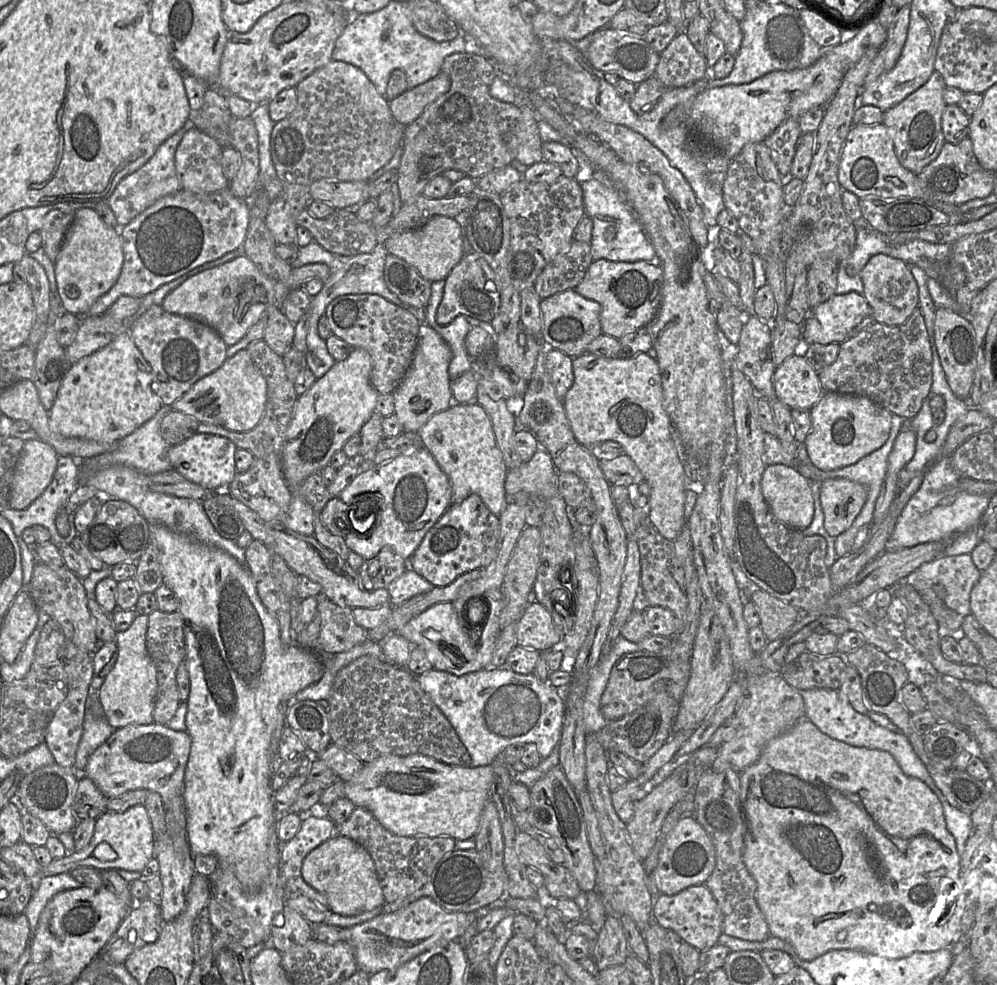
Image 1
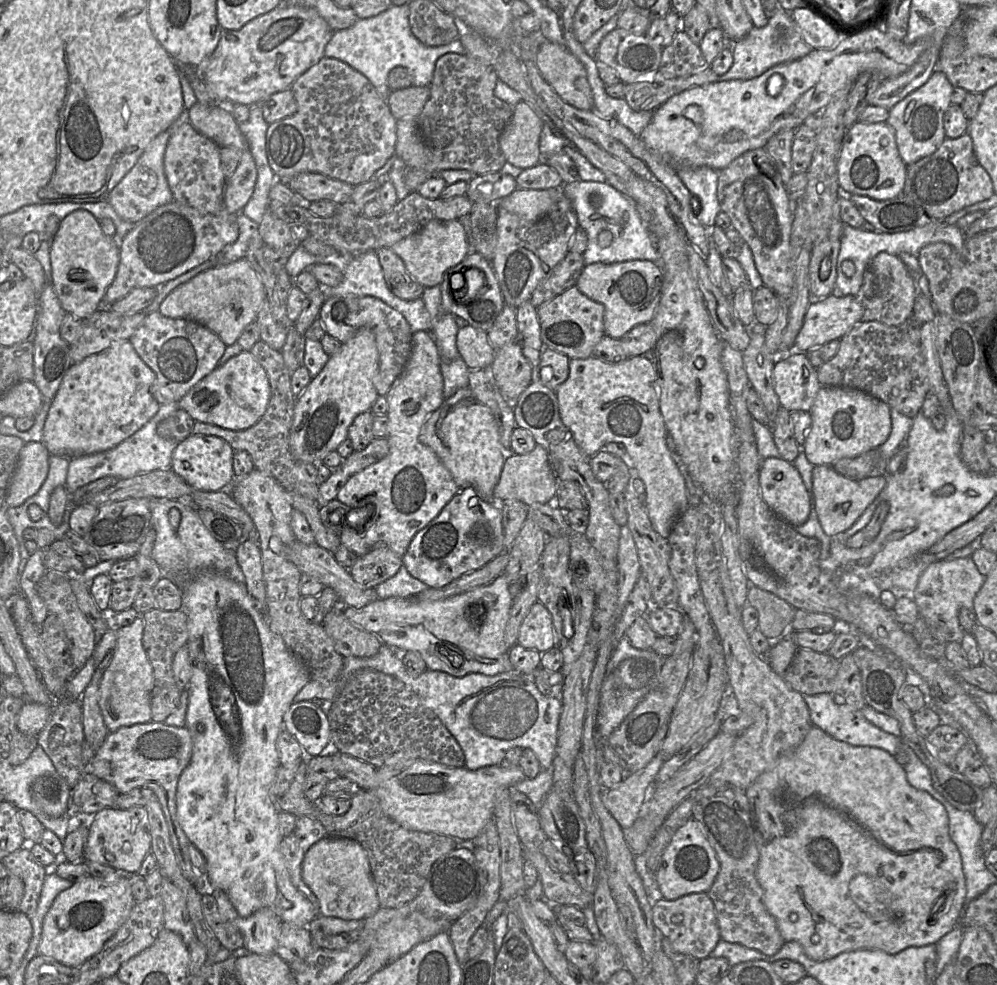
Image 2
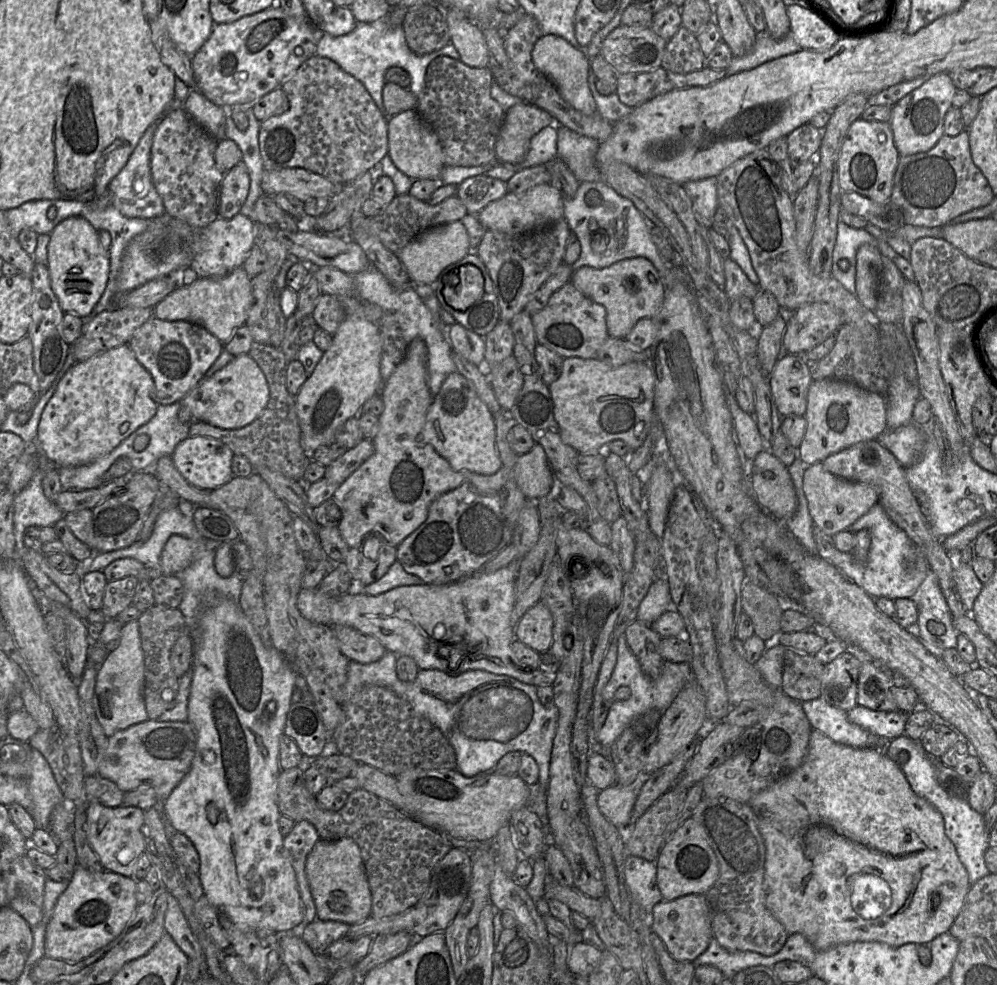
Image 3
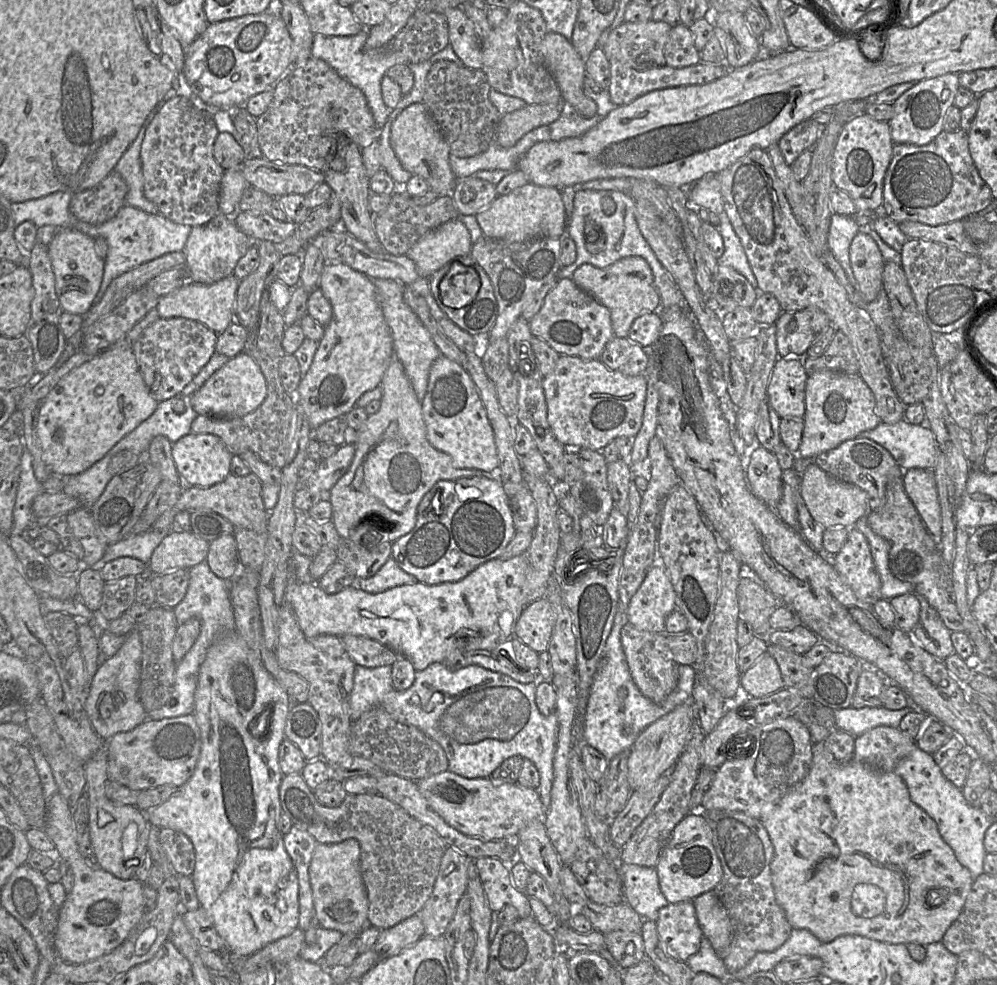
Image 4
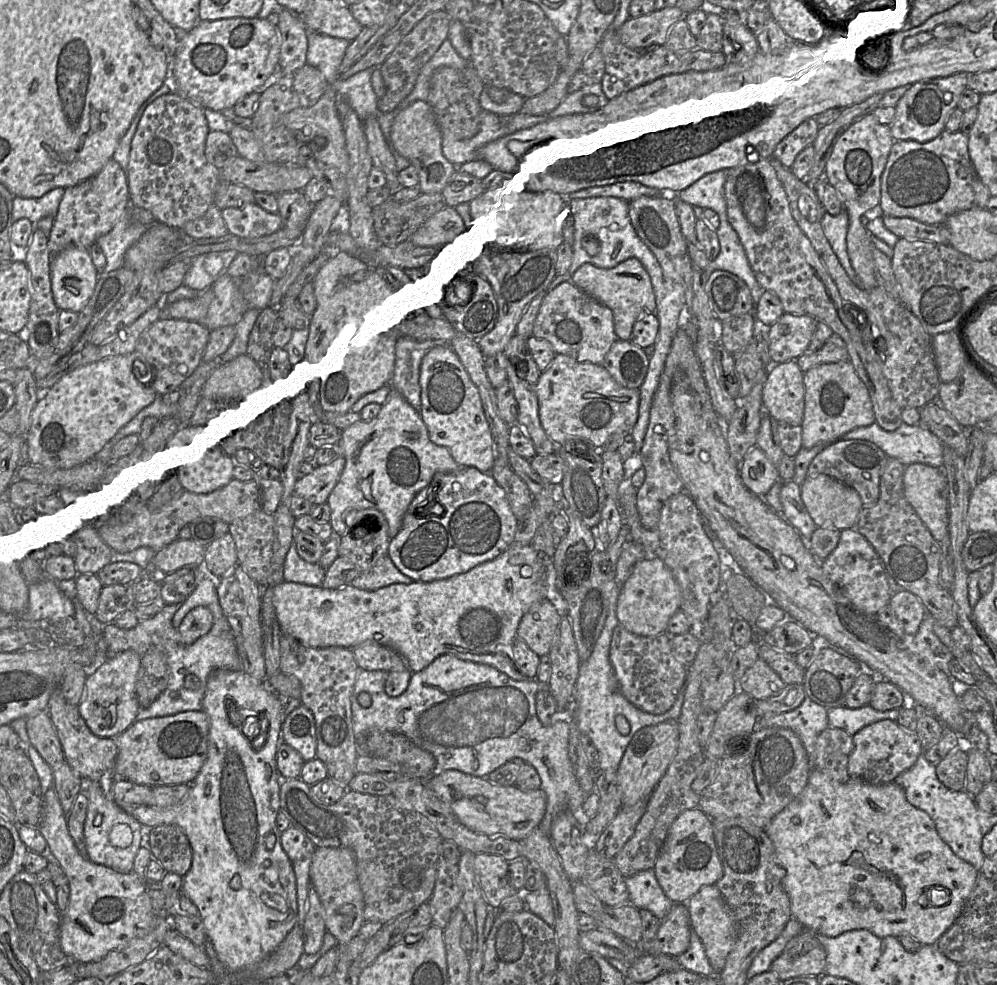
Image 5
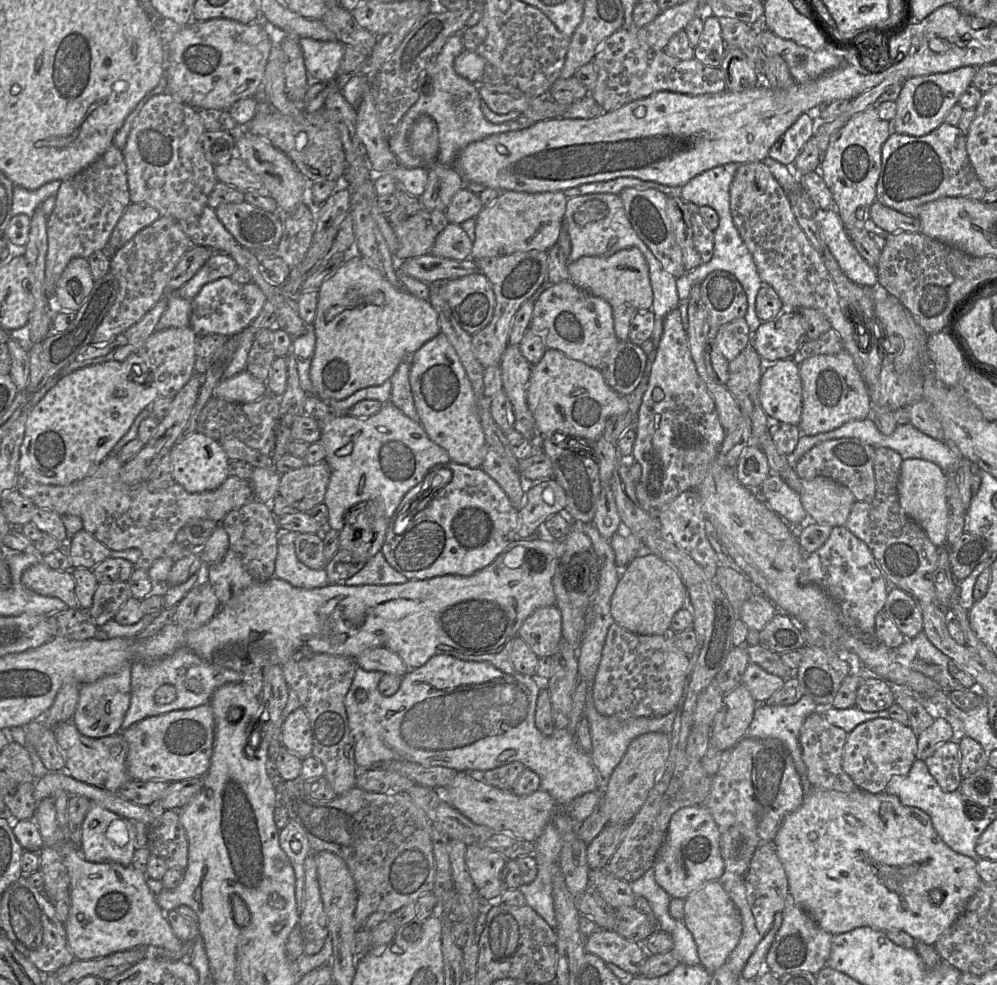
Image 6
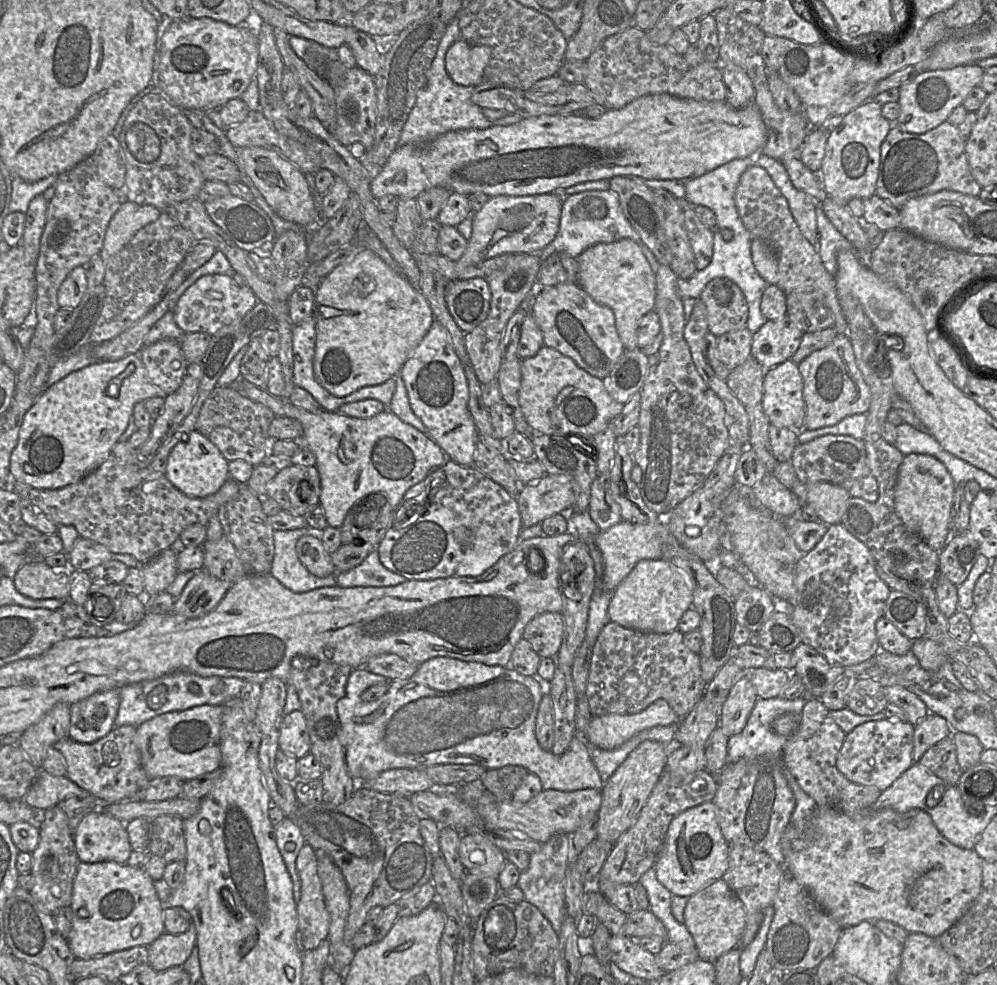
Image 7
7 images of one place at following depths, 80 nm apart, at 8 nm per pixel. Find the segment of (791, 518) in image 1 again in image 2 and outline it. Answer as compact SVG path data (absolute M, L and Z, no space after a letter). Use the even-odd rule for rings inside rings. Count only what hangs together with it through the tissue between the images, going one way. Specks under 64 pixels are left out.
M781 457L764 459L759 482L764 501L777 516L794 527L807 521L811 497L793 463Z

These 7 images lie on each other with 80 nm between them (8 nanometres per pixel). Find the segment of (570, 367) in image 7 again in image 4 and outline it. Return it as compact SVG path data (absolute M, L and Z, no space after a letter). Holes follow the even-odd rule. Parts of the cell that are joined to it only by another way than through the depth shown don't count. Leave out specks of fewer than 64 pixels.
M560 355L554 370L542 382L547 405L547 421L557 439L566 449L590 449L601 452L617 437L634 438L639 432L647 391L645 374L627 376L608 369L600 359L583 360Z

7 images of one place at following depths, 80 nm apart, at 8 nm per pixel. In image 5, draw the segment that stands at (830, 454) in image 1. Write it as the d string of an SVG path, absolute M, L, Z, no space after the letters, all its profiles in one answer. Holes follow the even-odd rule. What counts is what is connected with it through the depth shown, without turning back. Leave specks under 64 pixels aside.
M850 361L819 364L804 372L805 405L802 447L833 442L847 432L875 422L869 392Z

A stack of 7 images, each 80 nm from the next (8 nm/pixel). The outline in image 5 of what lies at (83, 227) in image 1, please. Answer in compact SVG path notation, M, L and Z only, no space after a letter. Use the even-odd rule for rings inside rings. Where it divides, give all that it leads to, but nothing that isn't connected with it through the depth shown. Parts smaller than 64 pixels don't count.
M70 246L52 257L50 276L57 307L79 313L94 292L99 272L89 250Z

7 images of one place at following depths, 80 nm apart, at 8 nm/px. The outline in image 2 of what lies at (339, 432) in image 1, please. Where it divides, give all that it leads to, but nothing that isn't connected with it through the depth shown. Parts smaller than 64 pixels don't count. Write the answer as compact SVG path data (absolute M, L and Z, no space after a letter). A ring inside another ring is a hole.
M368 328L359 329L352 338L342 343L336 353L330 355L320 373L297 397L289 440L295 459L318 465L348 438L348 428L355 417L371 411L379 396L375 388L378 364L375 335Z

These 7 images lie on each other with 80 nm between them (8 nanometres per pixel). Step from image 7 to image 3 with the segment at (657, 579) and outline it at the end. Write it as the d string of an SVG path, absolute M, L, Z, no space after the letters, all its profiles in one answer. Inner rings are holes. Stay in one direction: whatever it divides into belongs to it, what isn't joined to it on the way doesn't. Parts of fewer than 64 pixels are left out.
M657 576L639 605L637 620L651 625L661 614L671 608L669 583L664 576Z

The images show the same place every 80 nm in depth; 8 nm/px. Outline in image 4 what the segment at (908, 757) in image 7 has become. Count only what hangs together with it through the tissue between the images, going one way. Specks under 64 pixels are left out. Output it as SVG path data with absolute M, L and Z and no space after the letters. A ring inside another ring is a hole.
M877 726L855 737L853 759L880 773L894 772L898 762L915 746L917 746L916 739L911 738L899 728Z

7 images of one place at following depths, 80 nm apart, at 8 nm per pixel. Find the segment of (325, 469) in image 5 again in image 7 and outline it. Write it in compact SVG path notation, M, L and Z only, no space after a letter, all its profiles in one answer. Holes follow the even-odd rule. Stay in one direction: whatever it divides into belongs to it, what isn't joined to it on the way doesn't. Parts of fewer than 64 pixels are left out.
M291 465L267 484L265 497L275 500L283 511L305 516L320 505L321 480L316 466Z

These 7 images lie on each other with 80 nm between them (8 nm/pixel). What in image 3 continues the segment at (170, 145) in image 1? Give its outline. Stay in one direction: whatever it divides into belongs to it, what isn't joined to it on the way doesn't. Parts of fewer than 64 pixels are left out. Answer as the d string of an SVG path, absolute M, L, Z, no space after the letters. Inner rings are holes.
M167 113L161 115L147 128L132 152L127 164L112 179L108 186L108 190L112 197L112 206L128 218L153 219L165 214L162 198L158 194L152 181L150 157L154 133L166 114Z

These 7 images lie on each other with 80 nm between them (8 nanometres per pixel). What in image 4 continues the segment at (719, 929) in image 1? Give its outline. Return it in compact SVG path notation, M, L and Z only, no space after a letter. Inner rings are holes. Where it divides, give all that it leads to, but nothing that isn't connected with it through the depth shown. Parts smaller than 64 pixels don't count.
M692 901L662 907L656 925L663 949L670 957L686 962L699 951L703 932Z

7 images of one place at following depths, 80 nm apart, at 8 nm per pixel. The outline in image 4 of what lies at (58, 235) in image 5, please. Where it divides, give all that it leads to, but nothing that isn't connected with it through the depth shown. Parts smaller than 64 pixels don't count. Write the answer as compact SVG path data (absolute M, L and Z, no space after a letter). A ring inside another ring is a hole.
M114 170L93 188L72 194L69 210L80 221L99 225L125 205L127 185Z

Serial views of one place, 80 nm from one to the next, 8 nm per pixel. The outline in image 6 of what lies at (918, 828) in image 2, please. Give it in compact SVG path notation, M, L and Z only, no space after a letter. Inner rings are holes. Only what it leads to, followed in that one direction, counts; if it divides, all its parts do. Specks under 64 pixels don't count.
M812 789L808 795L805 795L801 806L784 818L773 844L776 854L784 867L788 879L789 893L793 902L803 909L824 931L832 935L845 933L863 926L881 931L899 929L910 934L917 942L935 946L939 937L963 914L969 900L981 882L977 870L977 859L952 850L940 838L933 827L931 817L925 811L917 807L905 806L896 795L886 792L874 794L857 789L851 793L842 793L832 790ZM933 889L943 892L943 898L939 903L935 903L930 898L930 892Z

